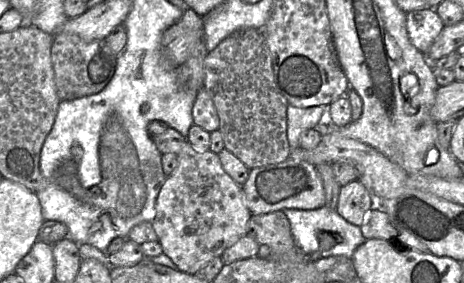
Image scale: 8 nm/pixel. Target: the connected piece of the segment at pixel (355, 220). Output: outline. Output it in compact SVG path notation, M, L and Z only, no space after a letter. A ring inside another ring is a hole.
M356 179L342 186L336 211L351 224L360 226L375 205L371 193Z

